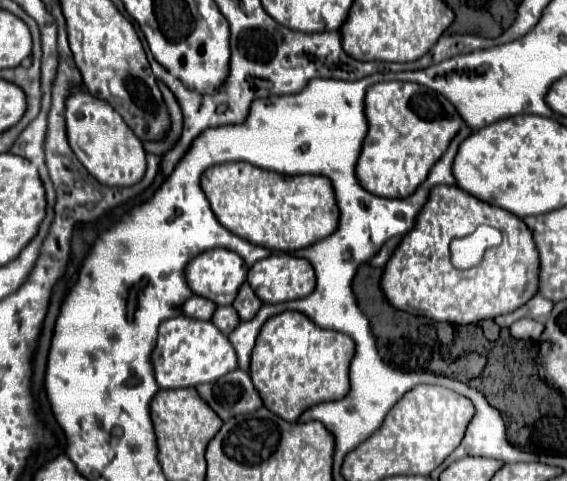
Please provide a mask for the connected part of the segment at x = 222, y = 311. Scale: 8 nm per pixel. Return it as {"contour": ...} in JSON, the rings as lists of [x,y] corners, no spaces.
{"contour":[[[217,306],[215,312],[213,312],[211,322],[213,322],[215,326],[219,326],[219,330],[221,330],[223,334],[231,334],[231,330],[237,328],[237,324],[239,324],[239,316],[237,316],[237,312],[233,310],[233,306]]]}

